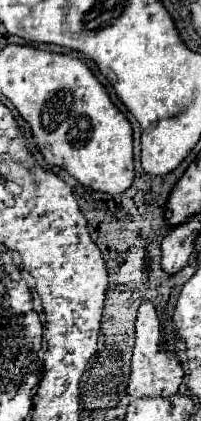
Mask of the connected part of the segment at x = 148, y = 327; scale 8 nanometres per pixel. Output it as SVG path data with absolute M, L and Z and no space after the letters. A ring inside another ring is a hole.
M143 302L137 312L137 328L135 328L135 346L131 358L131 374L127 384L127 394L133 398L155 398L155 396L175 396L183 382L183 370L177 356L163 350L161 342L161 326L155 314L155 306L151 302Z

